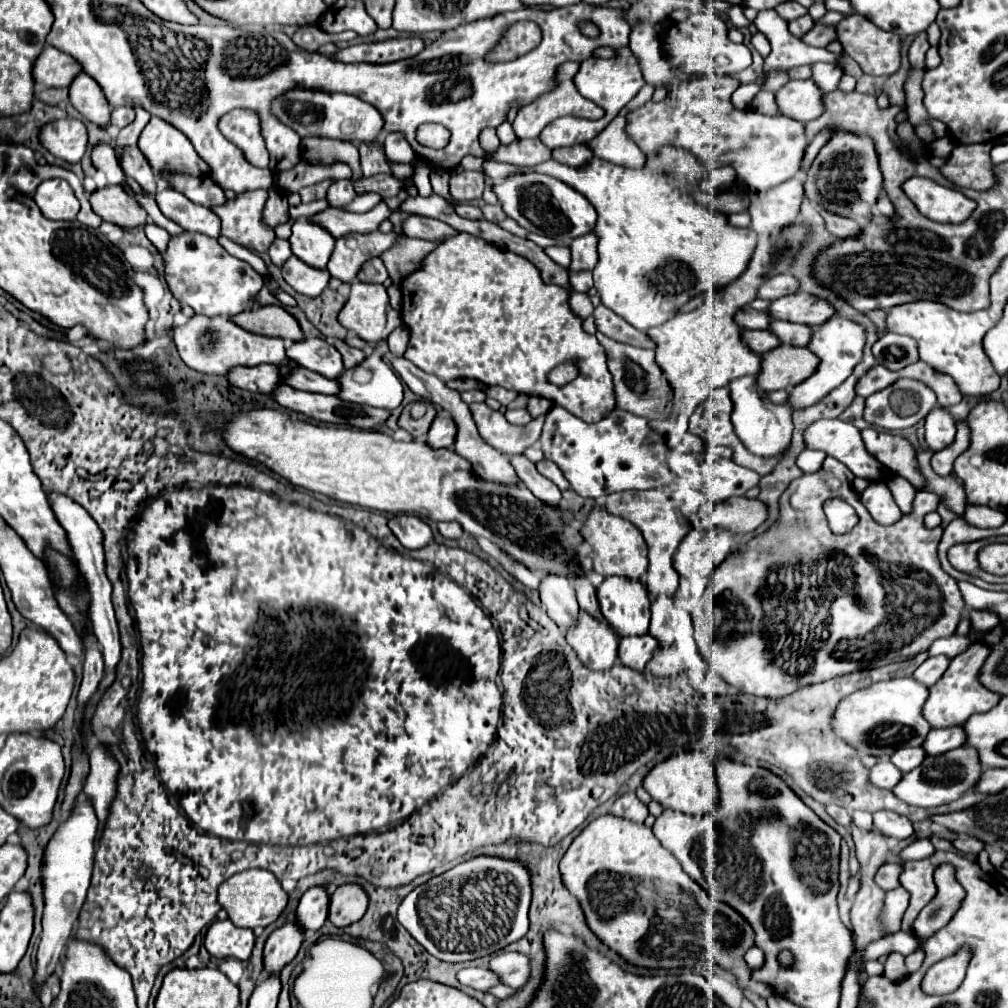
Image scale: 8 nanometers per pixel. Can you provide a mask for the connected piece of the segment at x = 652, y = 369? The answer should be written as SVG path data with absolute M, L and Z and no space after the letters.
M596 334L596 338L606 350L606 364L614 380L616 408L640 414L644 418L652 418L652 414L656 414L656 410L664 406L664 398L668 398L668 394L664 394L664 382L660 382L660 368L654 362L654 350L616 342L604 334Z

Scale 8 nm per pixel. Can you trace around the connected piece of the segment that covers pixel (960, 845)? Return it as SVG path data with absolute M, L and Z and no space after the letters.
M956 838L954 842L954 848L958 850L958 852L962 852L962 854L966 854L966 856L976 856L980 850L982 850L982 842L980 840L976 840L976 838L968 838L968 840L960 840L960 838Z

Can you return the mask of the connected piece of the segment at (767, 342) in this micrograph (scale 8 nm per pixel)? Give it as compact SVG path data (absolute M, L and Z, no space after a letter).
M744 330L742 334L742 342L754 350L756 354L764 354L772 348L776 348L780 342L776 340L774 334L770 334L768 330Z

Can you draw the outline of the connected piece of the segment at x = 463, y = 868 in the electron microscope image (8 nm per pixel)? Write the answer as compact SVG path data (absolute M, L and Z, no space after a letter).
M478 856L414 888L398 908L400 924L432 956L466 962L496 954L528 932L530 874L520 862Z

